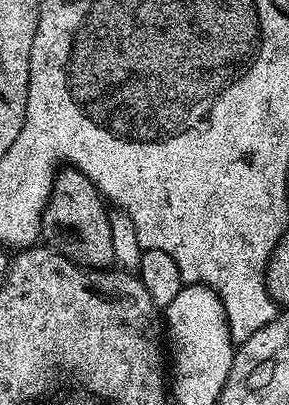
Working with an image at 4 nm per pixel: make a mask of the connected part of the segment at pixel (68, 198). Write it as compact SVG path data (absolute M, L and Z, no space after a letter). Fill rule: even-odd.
M79 174L71 175L61 175L53 183L52 195L47 208L44 209L43 235L52 239L50 244L55 251L67 256L81 269L108 268L117 259L111 241L109 209L100 193L96 191L96 185L89 184Z

